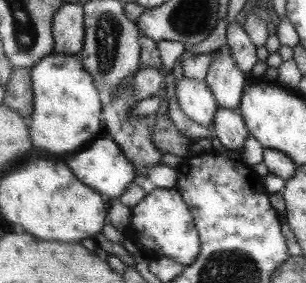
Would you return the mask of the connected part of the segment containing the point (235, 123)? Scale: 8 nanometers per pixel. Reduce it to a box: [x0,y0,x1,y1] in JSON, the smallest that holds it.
[212,107,247,154]

